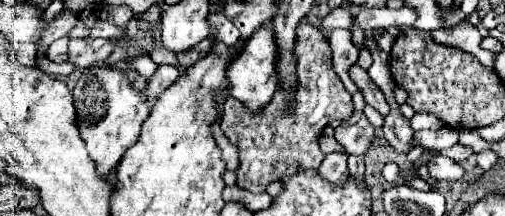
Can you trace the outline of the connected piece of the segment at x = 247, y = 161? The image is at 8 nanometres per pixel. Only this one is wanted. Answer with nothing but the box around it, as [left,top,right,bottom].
[221,22,353,194]

